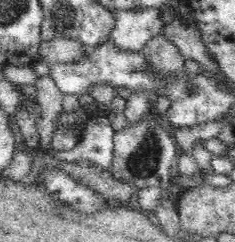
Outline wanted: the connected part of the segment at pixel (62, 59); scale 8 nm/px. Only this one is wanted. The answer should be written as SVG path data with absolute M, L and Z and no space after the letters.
M72 38L43 39L39 45L41 60L46 60L49 63L79 63L79 60L83 60L83 54L87 51L87 45Z

